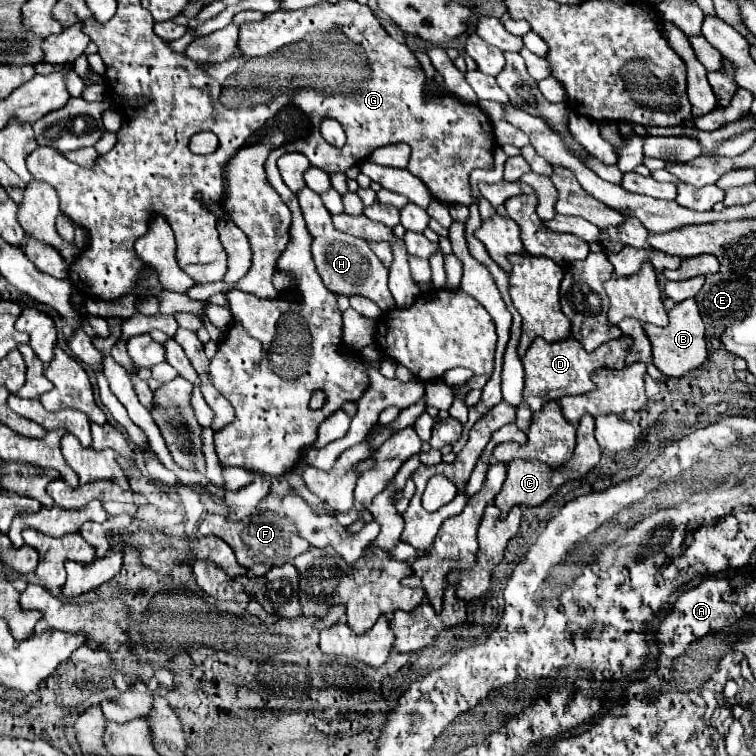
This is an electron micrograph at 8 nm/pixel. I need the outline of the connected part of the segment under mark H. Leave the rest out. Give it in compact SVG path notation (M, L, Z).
M301 188L297 192L305 222L309 232L313 234L313 260L317 266L317 272L321 274L323 282L327 284L329 290L333 290L335 294L361 294L371 298L384 312L396 308L395 300L388 287L389 268L385 268L385 264L373 254L373 250L369 248L369 244L365 240L359 240L351 234L339 232L333 222L331 222L331 214L327 212L327 208L323 206L321 198L317 192L313 192L311 188Z

